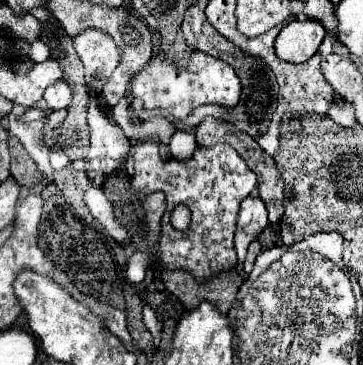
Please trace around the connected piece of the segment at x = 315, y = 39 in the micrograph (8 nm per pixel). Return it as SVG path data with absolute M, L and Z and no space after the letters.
M294 19L276 37L276 55L288 63L304 63L318 51L324 35L326 29L318 21Z

